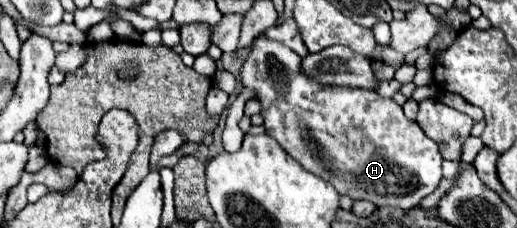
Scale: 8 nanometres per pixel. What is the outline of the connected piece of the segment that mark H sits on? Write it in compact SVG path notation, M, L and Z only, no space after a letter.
M260 34L252 46L246 62L240 70L240 82L244 88L254 92L260 102L266 134L272 136L284 152L298 160L308 172L330 182L340 196L350 196L352 200L368 200L380 206L396 206L400 210L410 210L418 202L432 194L442 180L442 154L438 144L430 140L422 128L408 120L392 98L382 98L374 90L364 88L342 88L324 86L302 72L302 58L286 48L284 44Z

